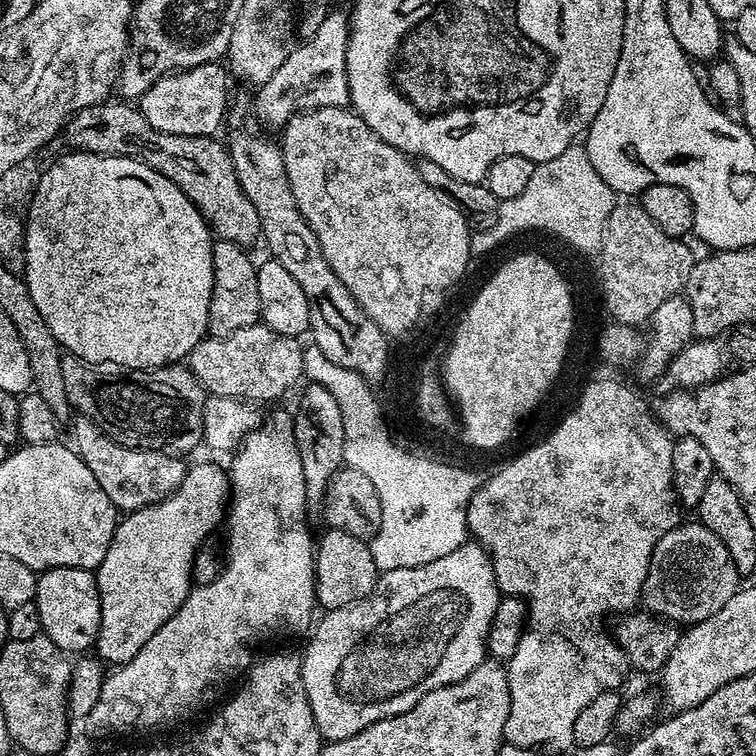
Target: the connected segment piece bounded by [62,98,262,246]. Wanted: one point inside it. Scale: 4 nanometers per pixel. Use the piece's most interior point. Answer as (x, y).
(202, 168)

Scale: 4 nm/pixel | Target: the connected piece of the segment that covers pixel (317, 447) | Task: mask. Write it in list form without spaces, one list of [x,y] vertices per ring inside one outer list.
[[[312,382],[301,394],[300,405],[294,408],[294,434],[298,442],[298,458],[302,458],[306,498],[310,502],[323,501],[332,476],[345,467],[346,432],[342,426],[342,410],[338,402],[334,402],[334,394],[319,382]]]

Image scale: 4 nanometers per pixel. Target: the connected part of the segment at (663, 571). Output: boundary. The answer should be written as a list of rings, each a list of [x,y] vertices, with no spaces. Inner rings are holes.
[[[682,522],[674,530],[662,534],[662,538],[654,546],[652,557],[648,563],[648,573],[644,579],[644,589],[640,592],[643,607],[651,615],[662,620],[671,620],[677,626],[691,626],[710,618],[710,614],[718,614],[730,598],[742,587],[742,573],[734,566],[734,558],[730,558],[730,550],[722,546],[722,538],[714,534],[705,524],[699,522]]]

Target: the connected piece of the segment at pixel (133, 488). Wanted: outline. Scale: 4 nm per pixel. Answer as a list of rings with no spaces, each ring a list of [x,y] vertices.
[[[82,415],[75,417],[72,426],[74,451],[80,455],[82,462],[86,462],[86,466],[90,466],[90,474],[98,478],[98,486],[106,490],[106,498],[110,498],[112,505],[121,513],[137,512],[139,508],[148,508],[159,500],[165,500],[182,482],[186,471],[183,459],[164,452],[119,444],[90,418]]]

